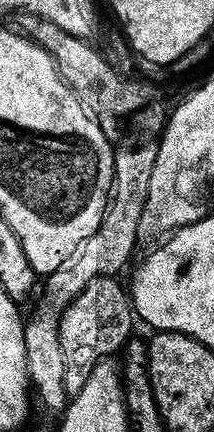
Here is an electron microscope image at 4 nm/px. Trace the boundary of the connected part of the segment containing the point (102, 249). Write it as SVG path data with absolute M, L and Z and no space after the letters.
M141 143L136 147L121 147L116 150L113 159L113 188L109 198L109 205L105 209L103 219L95 231L81 244L55 272L48 274L45 281L45 298L33 313L33 318L25 321L25 354L27 355L27 371L29 383L35 394L35 401L45 409L50 409L54 415L60 414L67 404L67 386L65 384L65 359L61 356L61 342L57 339L57 327L61 320L61 312L78 297L97 277L120 274L120 269L129 261L133 253L133 244L138 244L137 224L139 215L143 211L143 203L147 199L149 186L149 172L153 166L155 149L152 144Z

